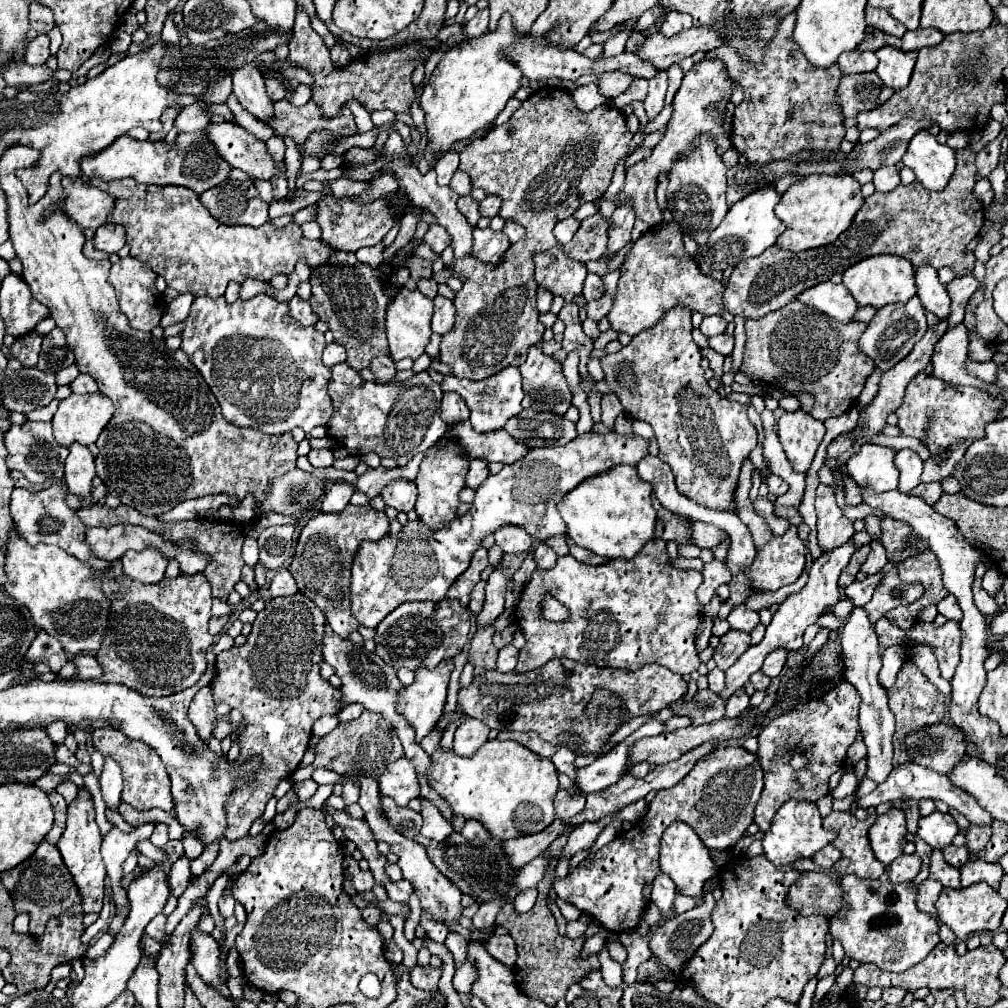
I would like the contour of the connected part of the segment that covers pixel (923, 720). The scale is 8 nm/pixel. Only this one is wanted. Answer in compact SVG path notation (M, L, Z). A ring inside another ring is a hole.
M905 661L899 675L897 675L897 683L893 689L887 691L889 695L889 705L891 705L891 711L895 713L895 719L897 719L897 729L895 729L895 737L893 737L893 745L897 751L903 751L903 753L895 753L893 757L893 765L901 765L901 763L907 763L907 753L905 753L905 733L907 731L913 731L913 729L921 729L923 725L933 725L937 721L943 719L945 711L947 711L947 699L945 695L941 695L937 691L937 687L921 673L921 669L913 663L913 661Z

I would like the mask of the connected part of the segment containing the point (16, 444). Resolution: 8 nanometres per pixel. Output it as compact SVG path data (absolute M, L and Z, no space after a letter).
M25 421L23 425L11 425L3 435L7 447L7 467L21 471L31 483L43 483L45 479L61 479L63 463L67 457L67 447L59 445L51 435L51 423L33 423Z

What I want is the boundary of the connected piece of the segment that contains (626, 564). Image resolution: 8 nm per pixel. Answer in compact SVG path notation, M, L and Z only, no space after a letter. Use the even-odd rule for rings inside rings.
M661 539L649 541L639 557L631 561L607 561L603 565L585 565L571 555L557 559L557 565L549 571L535 569L529 585L523 589L519 605L515 607L515 619L527 639L525 647L519 651L519 663L515 671L525 673L545 665L549 659L567 657L579 663L593 663L599 667L621 667L627 671L637 671L647 663L659 663L673 673L687 677L701 663L695 651L695 631L701 621L701 605L695 595L697 587L703 583L703 575L693 569L677 569L671 565L667 555L667 543ZM543 593L555 595L567 609L569 619L565 623L551 623L541 615Z

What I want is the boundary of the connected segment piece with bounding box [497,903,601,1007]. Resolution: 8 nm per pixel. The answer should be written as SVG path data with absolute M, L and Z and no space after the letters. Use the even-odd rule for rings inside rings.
M507 903L497 917L497 925L503 925L511 931L511 937L517 943L517 965L515 965L515 981L517 987L533 999L541 999L547 1005L555 1005L559 999L565 997L567 989L577 983L583 975L587 975L591 969L599 969L597 955L591 955L589 959L579 959L583 949L583 937L577 941L569 939L567 935L561 937L557 933L557 923L553 913L549 911L547 903L537 903L531 911L519 915L513 911L513 905Z

